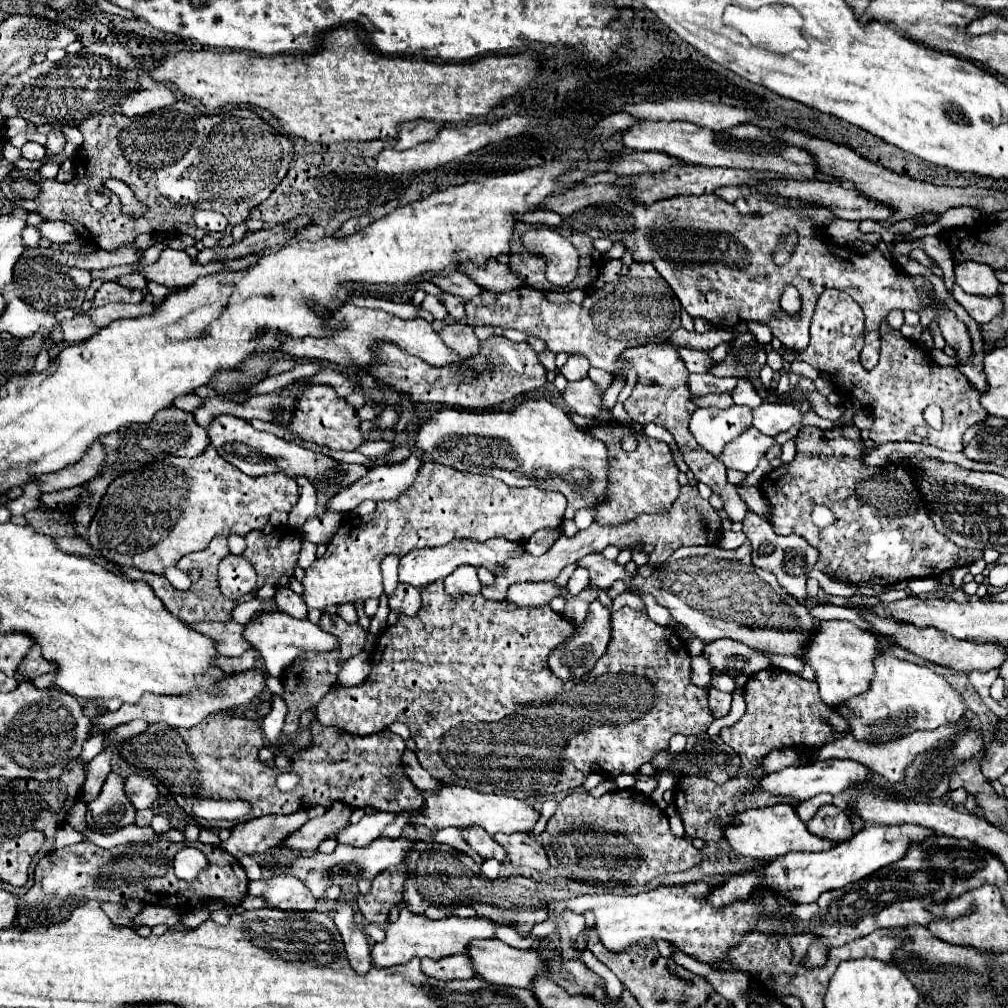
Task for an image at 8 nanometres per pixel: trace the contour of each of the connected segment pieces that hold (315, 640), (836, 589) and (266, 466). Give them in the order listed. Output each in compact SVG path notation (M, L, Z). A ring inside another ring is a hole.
M262 613L254 619L250 619L244 625L244 639L262 653L264 661L266 661L266 669L272 677L280 677L280 673L304 651L316 651L316 653L324 653L324 651L332 651L336 649L338 641L336 637L332 637L330 633L324 633L322 629L318 629L318 625L310 623L308 619L294 619L288 617L284 613Z
M813 569L808 573L807 578L814 578L820 583L822 591L828 595L836 595L836 597L852 597L856 587L854 585L844 585L840 581L832 581L830 577L824 577L824 573L820 573L817 569Z
M232 415L216 417L206 431L208 431L210 443L216 447L220 457L224 457L228 463L236 465L240 471L244 471L250 477L258 477L258 475L272 473L272 471L284 471L292 477L304 475L304 477L314 479L314 481L324 481L324 483L344 487L344 485L352 485L352 481L358 481L360 477L364 477L368 473L368 469L364 465L338 463L338 461L334 461L334 459L330 459L322 453L308 451L304 447L298 447L298 445L294 445L286 439L272 435L272 433L258 431L248 421L232 417Z

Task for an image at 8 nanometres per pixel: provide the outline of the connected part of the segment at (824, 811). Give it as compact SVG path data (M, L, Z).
M822 805L806 825L810 833L818 837L828 837L836 843L846 841L854 835L850 817L836 805Z

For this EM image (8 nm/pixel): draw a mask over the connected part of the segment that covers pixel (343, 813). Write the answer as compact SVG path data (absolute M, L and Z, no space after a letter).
M332 805L332 809L328 809L324 815L306 821L302 829L292 833L292 837L288 835L284 845L292 851L316 851L320 841L334 837L334 833L348 825L350 813L352 809L348 809L348 805Z

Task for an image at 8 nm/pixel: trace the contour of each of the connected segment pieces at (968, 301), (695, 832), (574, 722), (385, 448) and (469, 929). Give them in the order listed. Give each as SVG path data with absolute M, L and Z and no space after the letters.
M958 285L952 291L952 297L970 313L970 317L978 323L978 325L986 325L990 323L994 317L998 317L1004 309L1000 295L992 295L992 297L972 297L968 293L964 293Z
M764 669L752 675L744 687L746 713L744 717L720 731L724 743L728 743L742 761L742 767L736 773L736 779L716 785L706 777L680 777L676 785L674 805L684 821L684 829L690 837L700 837L704 841L718 841L724 837L724 827L734 823L734 817L748 809L762 809L780 803L790 803L798 807L794 797L778 797L768 791L758 789L756 785L766 775L762 769L762 759L774 749L800 749L806 753L816 753L820 747L834 739L842 739L850 731L848 721L838 713L836 707L828 707L818 693L816 681L807 681L786 673L782 669Z
M434 581L432 585L426 585L424 589L420 589L420 597L422 597L422 605L416 615L412 615L412 617L400 615L396 625L386 627L380 633L376 647L372 649L372 671L370 671L368 679L358 687L338 687L334 691L328 691L322 697L322 701L316 705L316 717L322 725L332 725L332 727L338 727L340 731L356 733L356 735L372 735L374 729L386 729L394 721L406 723L412 739L416 741L414 753L416 753L420 765L434 779L442 781L442 783L452 783L452 785L458 783L458 785L466 785L480 793L510 795L510 797L520 797L520 799L526 799L532 795L560 793L566 789L580 787L590 773L604 773L604 775L612 775L612 777L622 775L622 773L636 775L638 769L644 763L652 761L652 757L658 751L668 749L668 741L672 735L676 735L676 733L682 733L686 737L700 735L714 721L710 707L708 707L708 691L690 683L690 655L686 651L684 641L676 637L674 629L662 627L662 625L656 625L654 621L650 621L650 617L646 613L632 611L630 607L612 611L612 615L610 615L612 637L610 637L608 649L602 655L602 659L598 659L598 663L594 665L594 669L588 675L574 679L574 681L560 681L558 677L552 677L552 673L548 673L548 667L544 665L544 661L548 659L548 653L552 653L558 645L561 645L574 633L575 627L561 614L552 611L549 605L520 607L506 599L490 601L490 599L482 597L482 593L466 595L466 597L464 595L452 597L444 591L442 581Z
M368 441L362 444L357 450L368 457L381 457L393 449L393 444L387 441Z
M406 907L400 909L400 917L394 923L386 925L386 939L380 943L374 943L374 947L370 949L370 957L372 963L376 967L392 967L392 965L402 965L408 963L412 957L430 957L430 959L442 959L448 955L456 955L456 953L466 953L466 945L472 939L490 939L494 935L494 921L488 919L460 919L460 917L448 917L448 919L440 919L440 921L432 921L424 915L414 915L410 913Z

